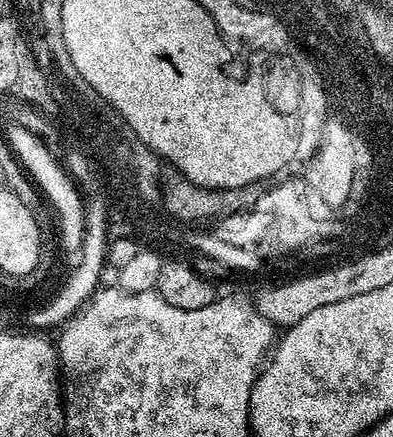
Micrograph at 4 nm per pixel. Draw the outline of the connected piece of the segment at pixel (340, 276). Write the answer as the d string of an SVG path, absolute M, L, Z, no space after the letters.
M346 259L335 269L322 269L319 273L310 273L307 277L298 277L295 281L286 281L275 289L266 289L256 297L256 308L270 321L271 326L289 327L300 323L304 315L312 315L312 311L320 307L328 307L328 303L340 303L340 299L352 299L352 295L364 295L372 291L372 273L364 273L364 267L352 267L352 260Z

